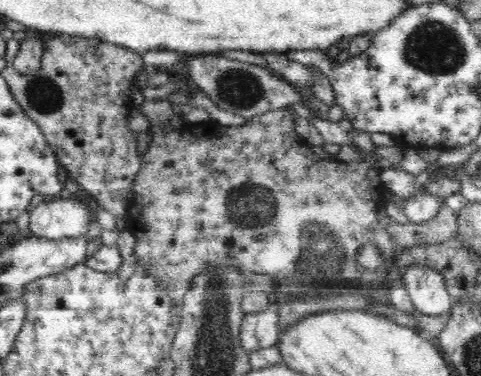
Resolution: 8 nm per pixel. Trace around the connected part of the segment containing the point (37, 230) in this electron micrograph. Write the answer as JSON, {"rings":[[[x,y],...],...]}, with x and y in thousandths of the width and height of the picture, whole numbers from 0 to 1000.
{"rings":[[[158,521],[146,529],[110,524],[102,529],[79,529],[64,553],[58,606],[67,628],[121,638],[127,633],[150,633],[175,628],[191,588],[200,588],[195,561],[177,535],[162,535]]]}

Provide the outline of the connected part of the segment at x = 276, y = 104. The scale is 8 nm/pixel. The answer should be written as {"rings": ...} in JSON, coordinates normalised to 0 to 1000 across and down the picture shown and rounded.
{"rings":[[[324,133],[324,138],[308,138],[297,144],[297,160],[301,176],[316,186],[353,181],[353,176],[385,173],[393,191],[391,215],[405,221],[405,231],[412,231],[412,242],[428,250],[449,282],[482,298],[482,303],[495,303],[507,314],[522,316],[526,309],[561,298],[576,287],[590,285],[615,285],[624,293],[628,277],[628,255],[620,247],[622,234],[603,226],[586,205],[570,197],[563,186],[549,184],[545,176],[532,170],[511,170],[511,165],[499,165],[495,160],[478,160],[478,154],[464,146],[439,149],[428,146],[383,146],[374,138],[360,138],[358,133]]]}

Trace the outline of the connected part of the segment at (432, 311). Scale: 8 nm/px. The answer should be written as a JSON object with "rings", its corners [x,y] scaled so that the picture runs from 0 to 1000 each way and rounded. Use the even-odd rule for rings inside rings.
{"rings":[[[848,705],[834,739],[861,819],[877,835],[915,840],[938,827],[944,798],[911,718],[890,705]]]}

